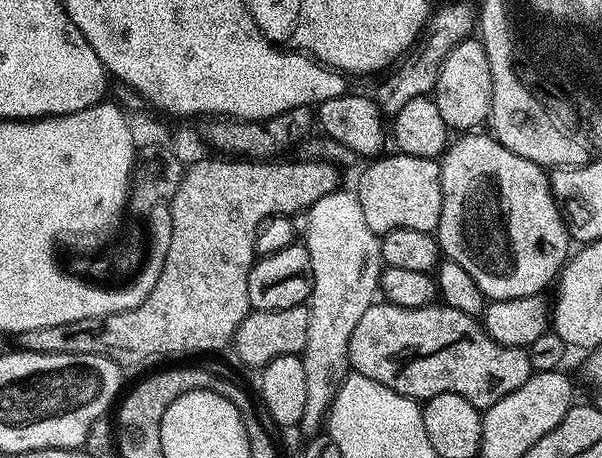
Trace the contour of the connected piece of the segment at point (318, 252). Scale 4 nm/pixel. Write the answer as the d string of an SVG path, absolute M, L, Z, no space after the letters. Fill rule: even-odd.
M337 189L326 197L322 197L315 205L308 208L308 240L306 246L310 253L312 266L312 297L310 300L309 333L302 352L306 369L306 413L301 417L299 430L316 433L321 430L324 416L336 395L336 389L345 378L348 366L348 342L350 333L354 333L354 325L362 321L362 313L377 302L380 291L380 273L382 260L380 257L381 236L375 235L366 225L366 217L362 214L362 205L358 201L355 190Z

